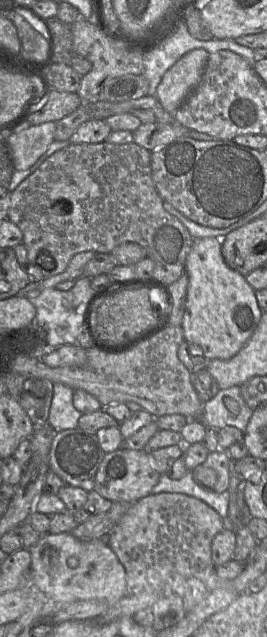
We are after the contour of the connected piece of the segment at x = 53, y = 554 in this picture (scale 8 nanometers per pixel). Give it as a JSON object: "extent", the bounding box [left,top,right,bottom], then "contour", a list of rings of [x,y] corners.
{"extent":[29,533,126,605],"contour":[[[72,533],[41,535],[29,550],[30,581],[58,602],[105,600],[114,605],[126,596],[126,572],[105,539],[81,540]]]}

